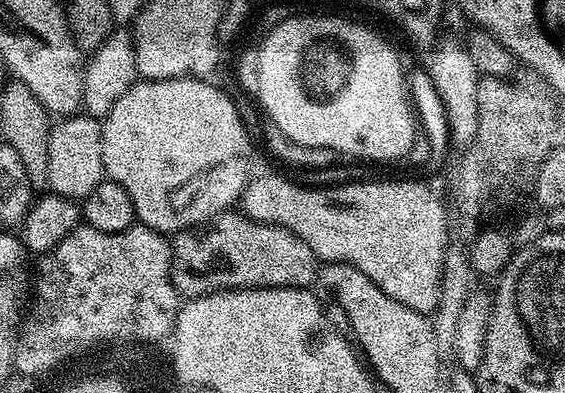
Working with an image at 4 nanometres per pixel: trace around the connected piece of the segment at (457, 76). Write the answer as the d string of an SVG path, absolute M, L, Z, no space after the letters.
M451 35L442 38L430 52L429 63L425 65L426 73L431 79L432 87L444 107L447 119L450 146L457 151L468 149L478 133L478 83L480 73L471 59L464 44Z

